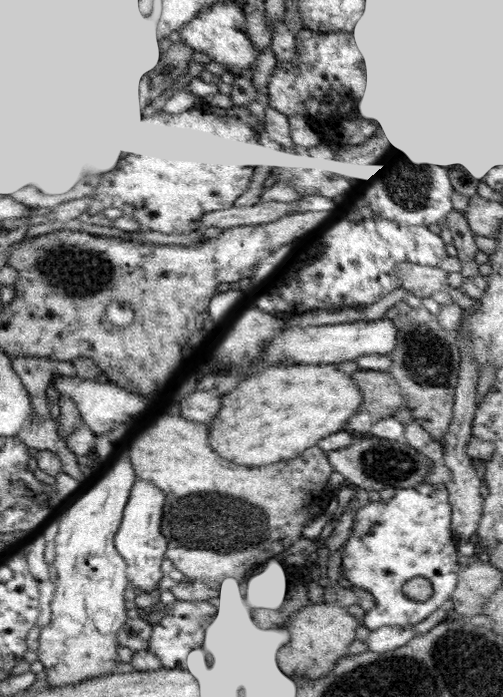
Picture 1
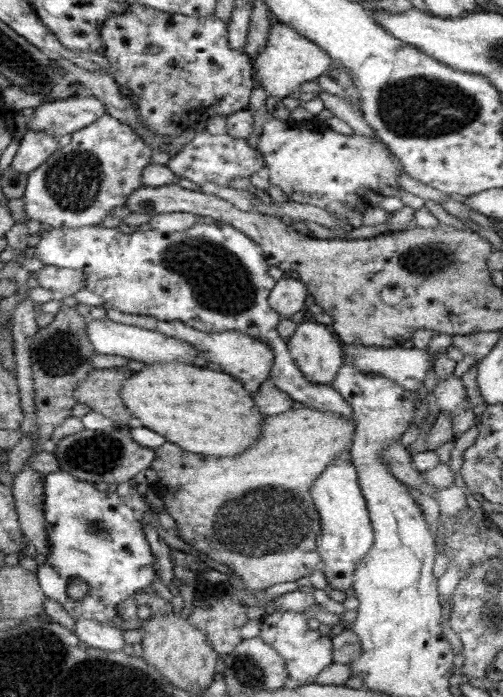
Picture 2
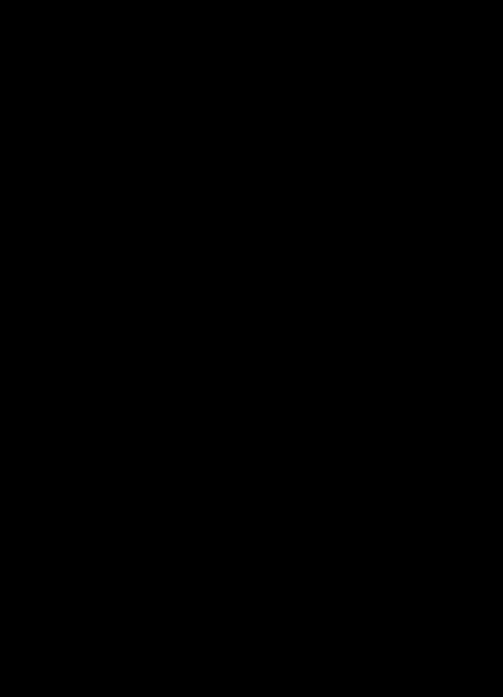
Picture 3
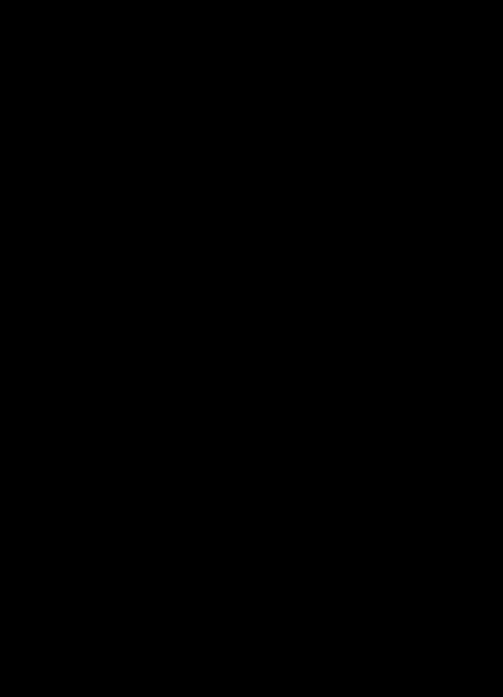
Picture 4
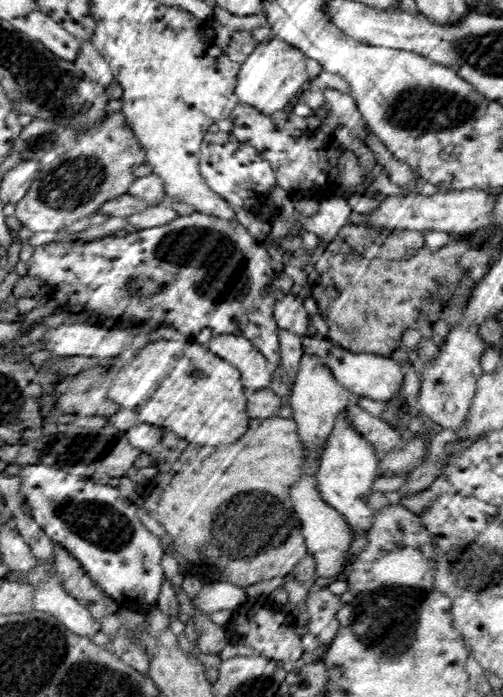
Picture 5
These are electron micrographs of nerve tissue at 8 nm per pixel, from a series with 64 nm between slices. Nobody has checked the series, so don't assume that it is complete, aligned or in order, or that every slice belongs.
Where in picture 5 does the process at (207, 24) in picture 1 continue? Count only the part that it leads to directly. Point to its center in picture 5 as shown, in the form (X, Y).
(275, 72)

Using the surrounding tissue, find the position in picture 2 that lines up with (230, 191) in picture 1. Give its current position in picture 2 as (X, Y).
(285, 179)

